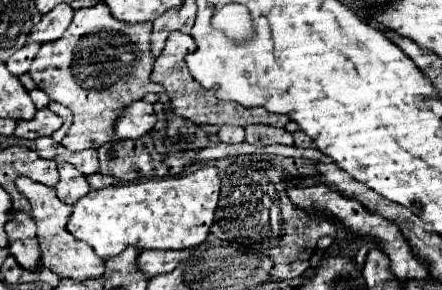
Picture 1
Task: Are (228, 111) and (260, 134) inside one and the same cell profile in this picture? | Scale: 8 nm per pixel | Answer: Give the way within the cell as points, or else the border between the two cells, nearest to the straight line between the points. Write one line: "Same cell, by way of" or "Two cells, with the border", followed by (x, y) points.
Two cells, with the border (245, 127), (256, 124), (267, 124), (270, 126), (285, 128)

